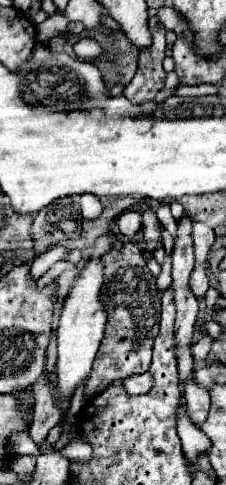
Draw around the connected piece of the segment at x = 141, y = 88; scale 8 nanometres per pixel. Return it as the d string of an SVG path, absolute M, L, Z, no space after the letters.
M156 16L150 18L150 32L154 44L140 52L138 72L132 78L132 82L124 88L124 96L138 104L152 102L158 90L162 90L166 78L166 72L162 68L162 60L166 52L166 28L158 22Z

